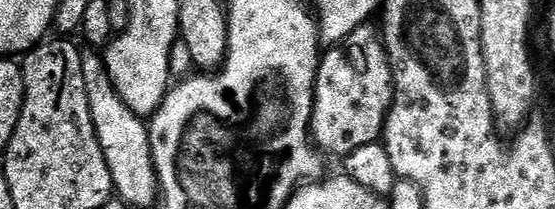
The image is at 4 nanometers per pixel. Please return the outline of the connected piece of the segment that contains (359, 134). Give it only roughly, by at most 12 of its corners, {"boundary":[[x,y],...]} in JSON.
{"boundary":[[358,27],[319,60],[311,137],[328,156],[380,142],[391,62]]}

